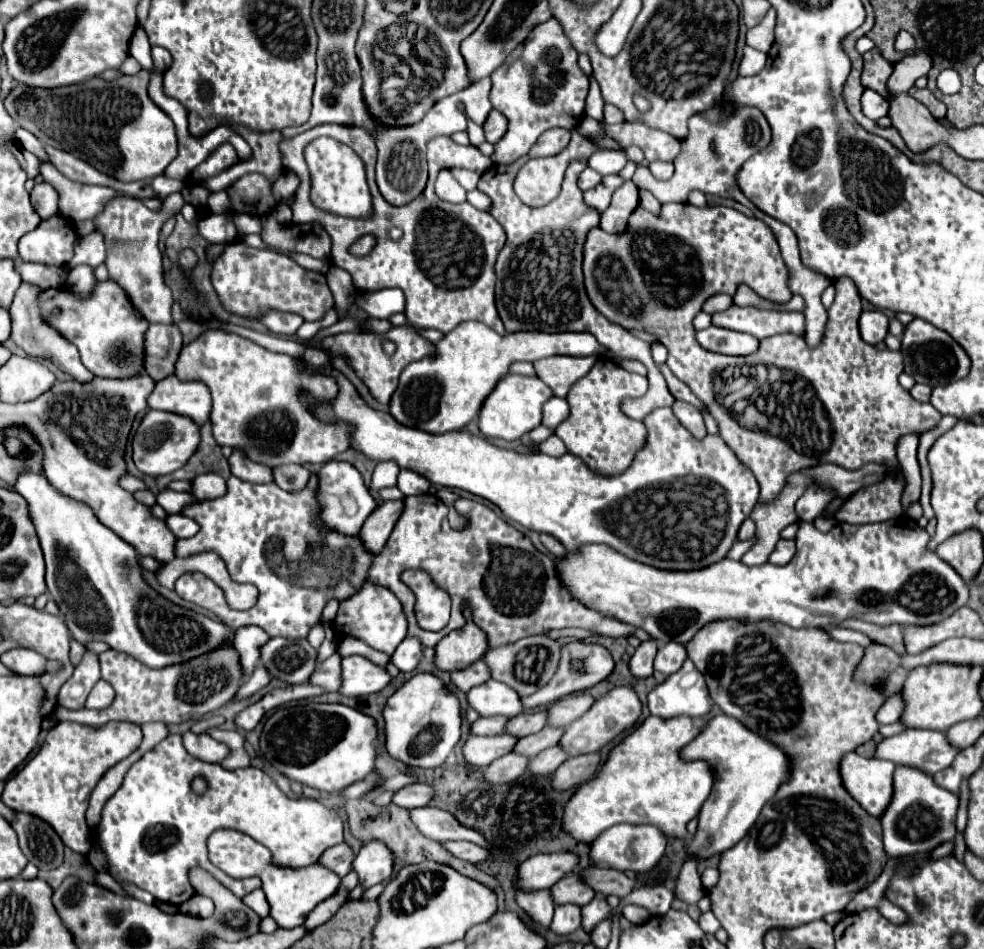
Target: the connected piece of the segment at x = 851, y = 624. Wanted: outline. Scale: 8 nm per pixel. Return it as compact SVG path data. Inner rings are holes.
M846 619L842 623L838 623L836 627L846 627L846 629L856 629L866 633L872 641L876 643L884 643L888 647L892 647L896 653L906 655L904 651L904 643L902 643L902 627L900 625L874 625L874 623L866 623L860 619Z

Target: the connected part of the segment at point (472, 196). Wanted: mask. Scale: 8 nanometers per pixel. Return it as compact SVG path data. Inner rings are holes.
M474 189L474 191L468 191L468 203L470 205L474 205L476 209L480 209L480 211L490 211L490 197L488 195L484 195L482 191L478 191L478 189Z

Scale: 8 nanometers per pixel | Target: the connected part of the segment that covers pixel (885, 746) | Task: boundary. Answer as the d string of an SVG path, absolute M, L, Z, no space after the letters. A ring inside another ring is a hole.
M904 731L900 735L888 737L878 745L876 757L888 759L896 765L918 767L928 775L934 775L946 769L954 757L960 753L958 747L952 747L942 731Z

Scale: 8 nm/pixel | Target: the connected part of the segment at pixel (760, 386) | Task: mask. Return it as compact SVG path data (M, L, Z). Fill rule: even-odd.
M664 203L658 215L646 211L644 207L638 207L630 215L628 229L624 233L608 235L602 229L592 229L588 233L584 243L582 269L586 273L584 285L588 297L604 317L608 317L612 323L622 325L624 329L640 329L652 333L658 337L662 345L666 345L670 371L678 379L682 379L692 389L692 393L708 407L710 415L718 421L720 435L726 441L726 445L734 451L734 455L738 455L740 463L744 463L754 473L760 485L760 499L758 499L760 503L774 501L778 493L784 489L788 475L794 473L796 469L806 469L820 463L836 463L844 469L860 469L866 463L882 463L890 471L894 471L894 477L888 477L884 483L878 483L874 487L863 487L850 495L836 512L835 519L838 523L864 525L882 523L902 515L900 499L906 481L898 473L898 457L896 457L898 439L908 433L922 435L934 429L940 423L942 413L938 413L930 403L920 403L912 399L912 395L906 389L902 389L902 385L898 383L898 375L904 371L900 351L878 349L862 341L858 331L858 315L862 313L862 307L860 295L852 279L842 277L833 282L836 285L836 299L828 309L828 323L820 347L810 349L804 337L784 333L760 341L760 349L752 355L728 357L710 353L702 349L696 341L696 331L690 319L696 317L696 313L702 309L702 303L708 297L718 293L734 297L738 285L742 283L748 285L758 297L768 299L772 303L788 303L792 297L786 283L788 269L782 261L780 247L776 243L776 237L772 235L772 229L764 221L756 217L746 217L740 211L722 205L694 207L690 203ZM622 285L624 289L628 285L630 293L634 291L634 295L640 299L642 311L638 315L624 317Z

